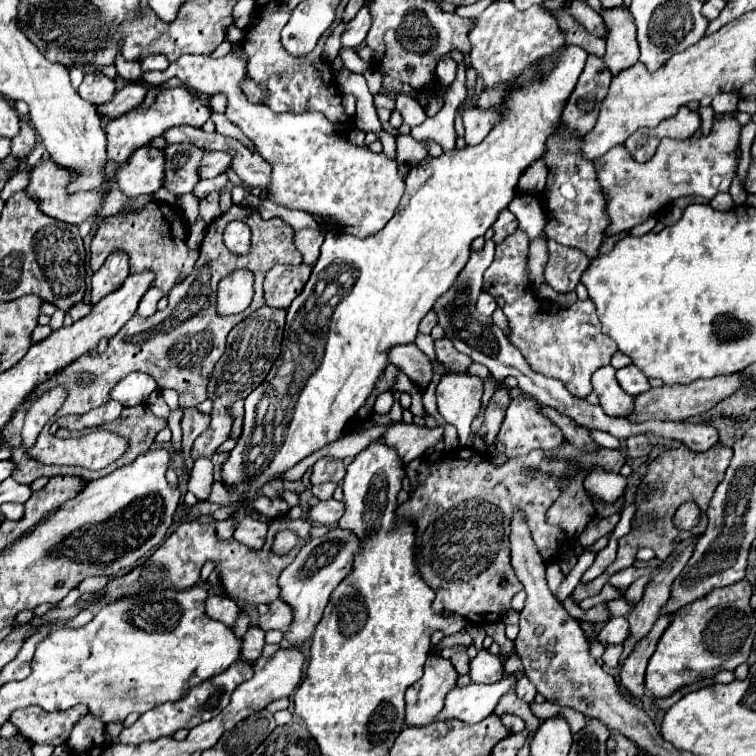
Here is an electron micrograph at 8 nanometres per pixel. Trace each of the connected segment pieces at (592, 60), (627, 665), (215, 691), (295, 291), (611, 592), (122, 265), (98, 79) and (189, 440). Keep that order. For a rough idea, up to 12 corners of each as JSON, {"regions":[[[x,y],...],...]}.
{"regions":[[[589,54],[563,108],[563,122],[593,130],[611,78]],[[661,616],[621,666],[619,684],[633,696],[645,692],[645,668],[669,618]],[[249,662],[195,686],[123,728],[121,744],[141,744],[215,718],[253,676]],[[307,264],[273,266],[265,304],[289,308],[309,280]],[[605,584],[597,596],[581,600],[583,610],[623,598],[621,590]],[[111,254],[91,278],[91,300],[119,290],[127,254]],[[85,74],[77,92],[101,106],[115,96],[105,74]],[[183,408],[181,418],[185,474],[195,438],[209,428],[209,414]]]}

